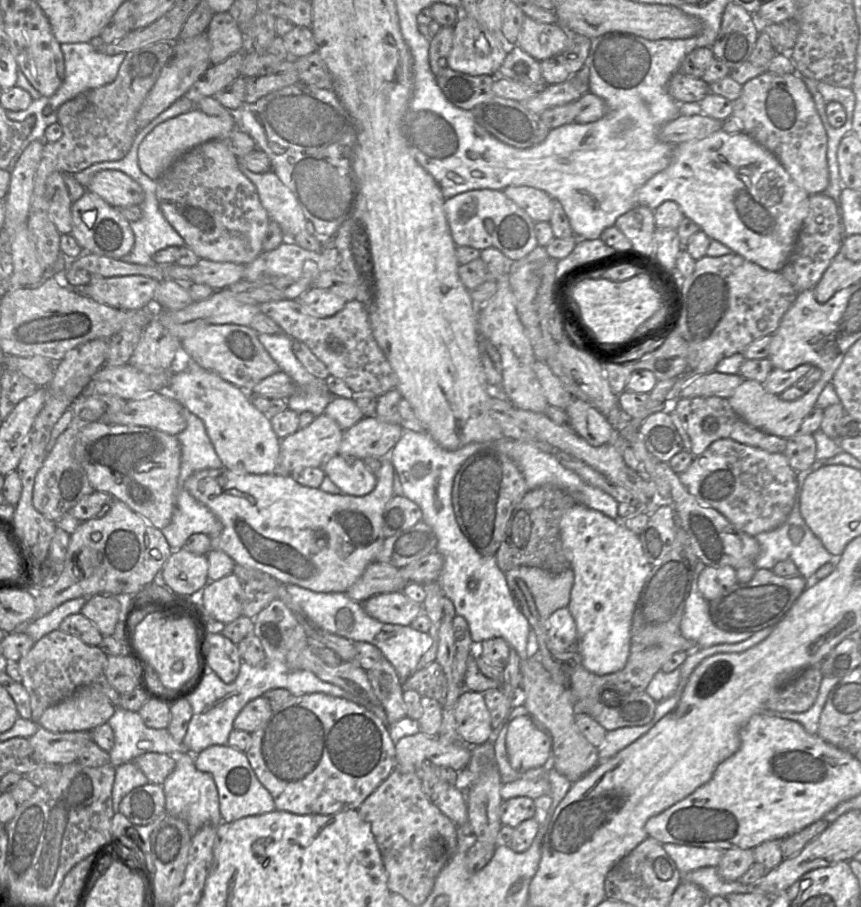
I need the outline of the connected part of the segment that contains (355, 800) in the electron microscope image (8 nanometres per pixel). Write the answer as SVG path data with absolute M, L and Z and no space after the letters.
M311 693L293 696L280 706L272 706L270 718L251 733L251 743L245 752L258 780L270 792L275 803L275 810L293 814L335 814L347 810L356 810L363 801L389 776L396 767L395 743L382 721L364 706L344 698L324 693Z

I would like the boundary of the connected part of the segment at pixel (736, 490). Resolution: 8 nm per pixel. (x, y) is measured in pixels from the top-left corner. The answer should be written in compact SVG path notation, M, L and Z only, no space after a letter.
M731 439L713 442L678 476L703 505L717 510L750 536L784 524L801 490L801 476L791 468L784 453L769 453Z

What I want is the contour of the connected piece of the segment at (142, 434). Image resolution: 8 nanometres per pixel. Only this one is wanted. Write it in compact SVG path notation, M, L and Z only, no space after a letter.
M95 421L86 425L78 434L75 455L94 490L109 493L115 499L123 501L157 529L162 530L170 523L175 506L181 463L181 446L176 436L145 426Z

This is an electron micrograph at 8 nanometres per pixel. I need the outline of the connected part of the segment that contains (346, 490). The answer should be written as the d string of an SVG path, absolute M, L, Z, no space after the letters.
M336 454L322 466L322 469L341 490L341 494L365 496L372 492L377 484L376 477L361 459Z

